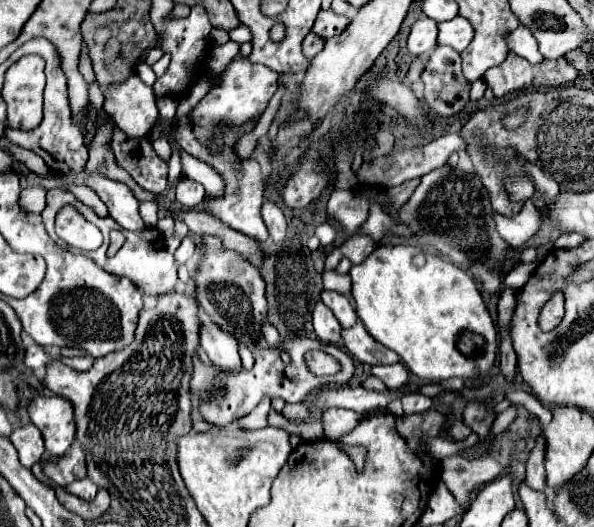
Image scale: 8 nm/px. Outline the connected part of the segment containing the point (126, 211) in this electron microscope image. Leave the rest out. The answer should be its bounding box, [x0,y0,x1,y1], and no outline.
[64,172,146,232]

